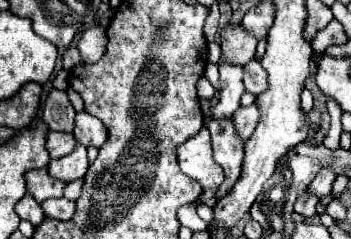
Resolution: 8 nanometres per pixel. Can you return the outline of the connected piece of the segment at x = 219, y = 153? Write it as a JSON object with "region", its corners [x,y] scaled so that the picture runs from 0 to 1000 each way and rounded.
{"region":[[[587,506],[587,531],[604,565],[604,623],[610,623],[610,674],[638,707],[644,749],[615,799],[615,833],[627,841],[655,808],[667,766],[684,741],[689,715],[689,657],[695,657],[695,590],[667,556],[661,506]]]}

